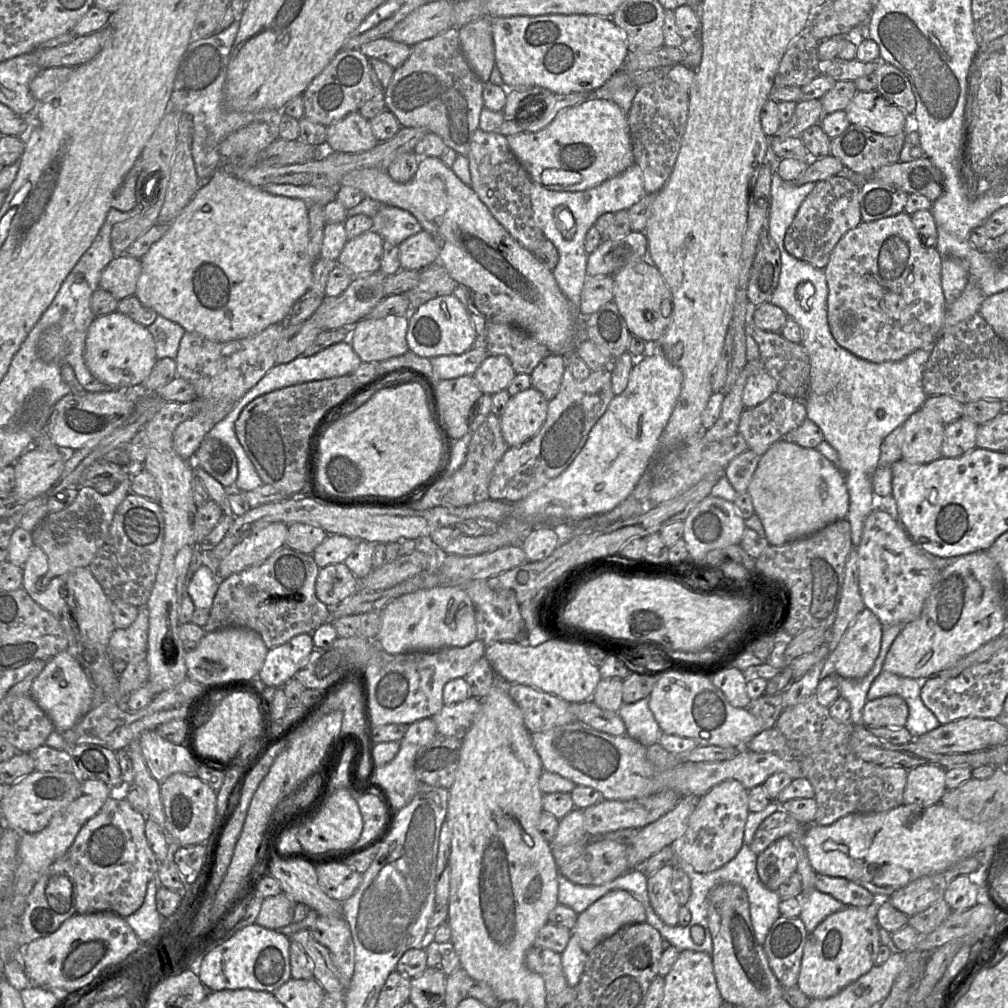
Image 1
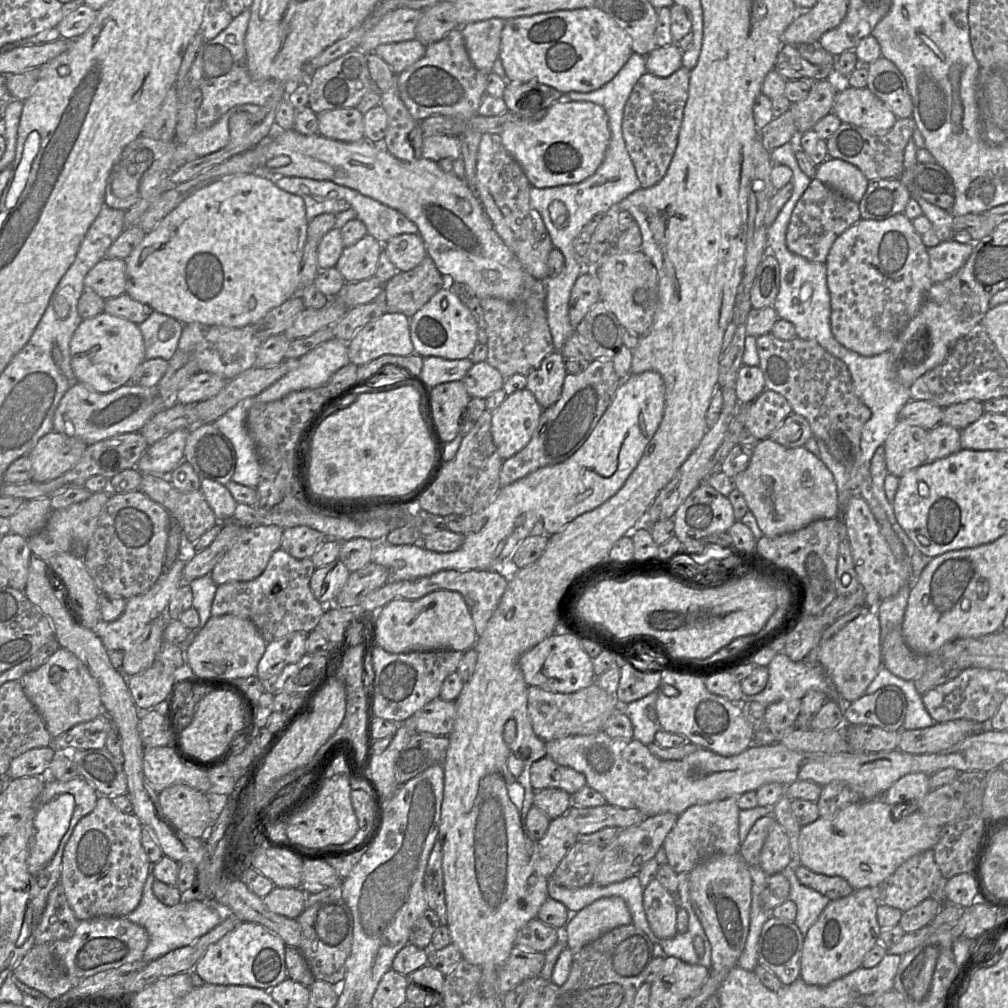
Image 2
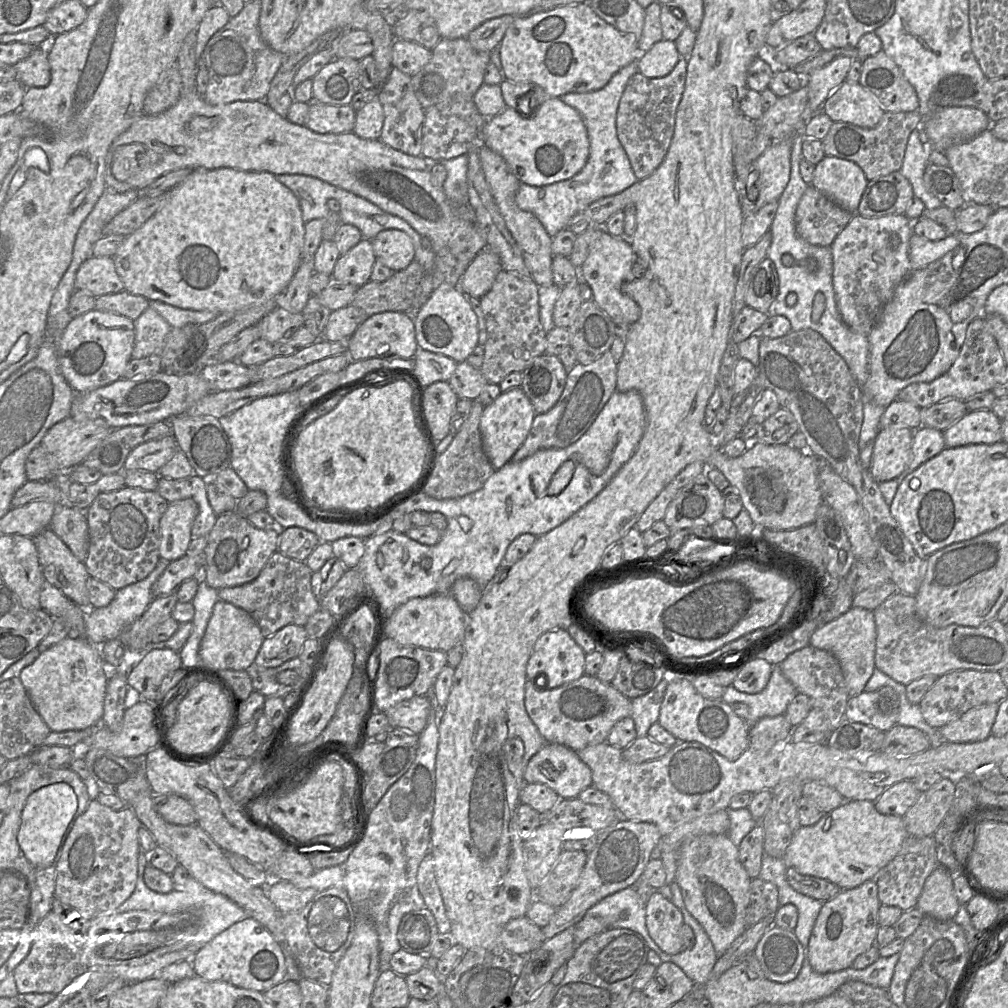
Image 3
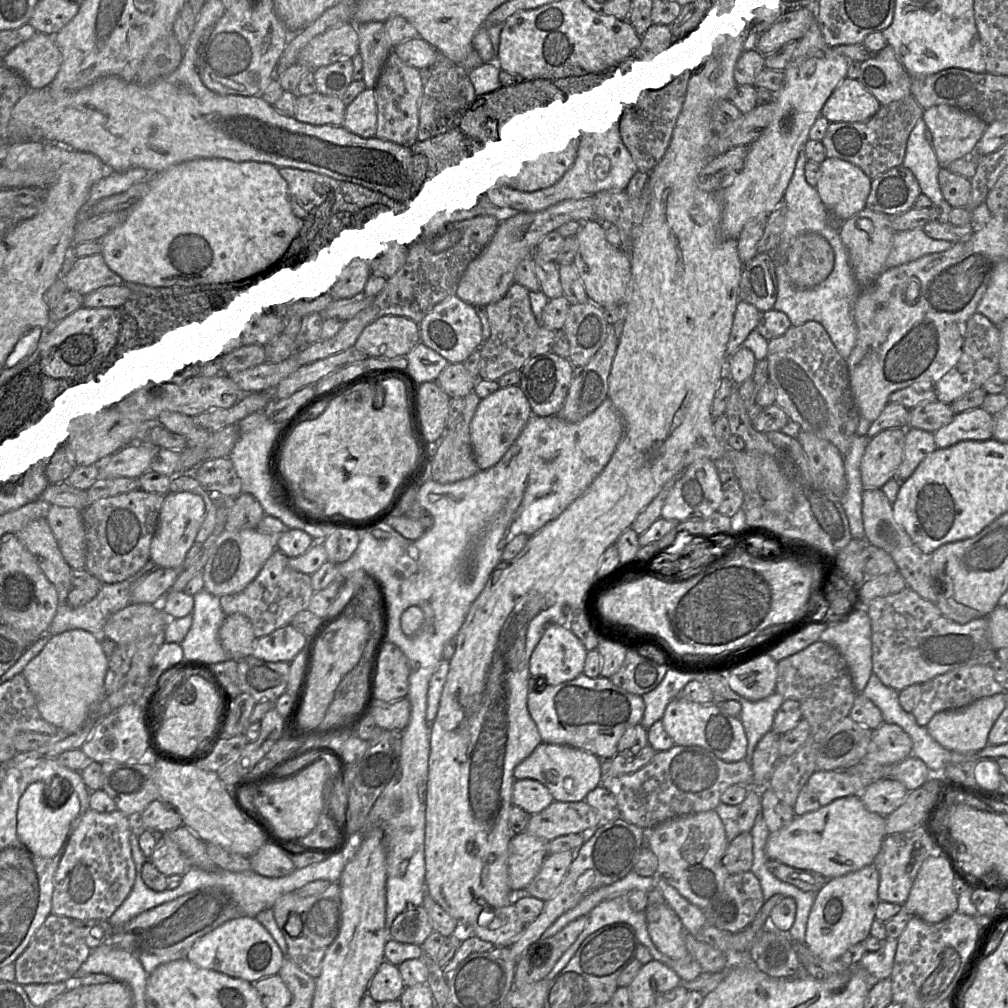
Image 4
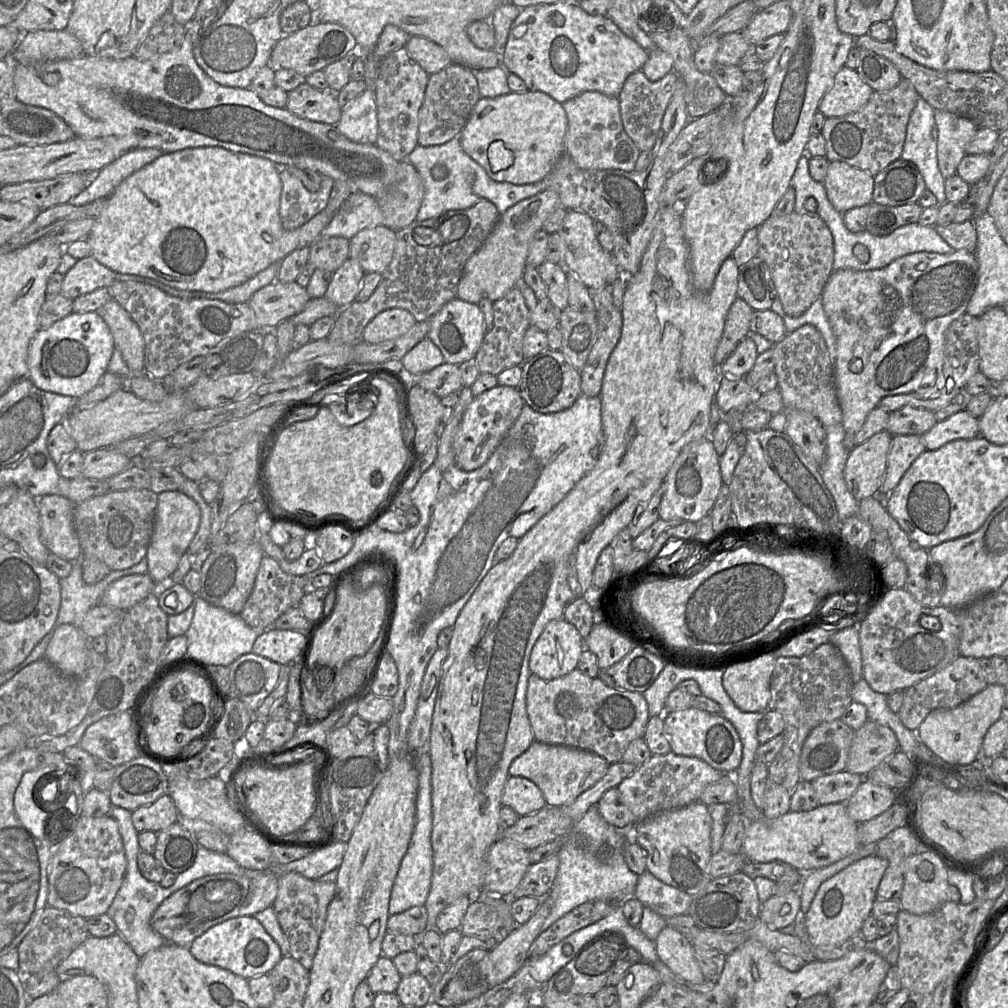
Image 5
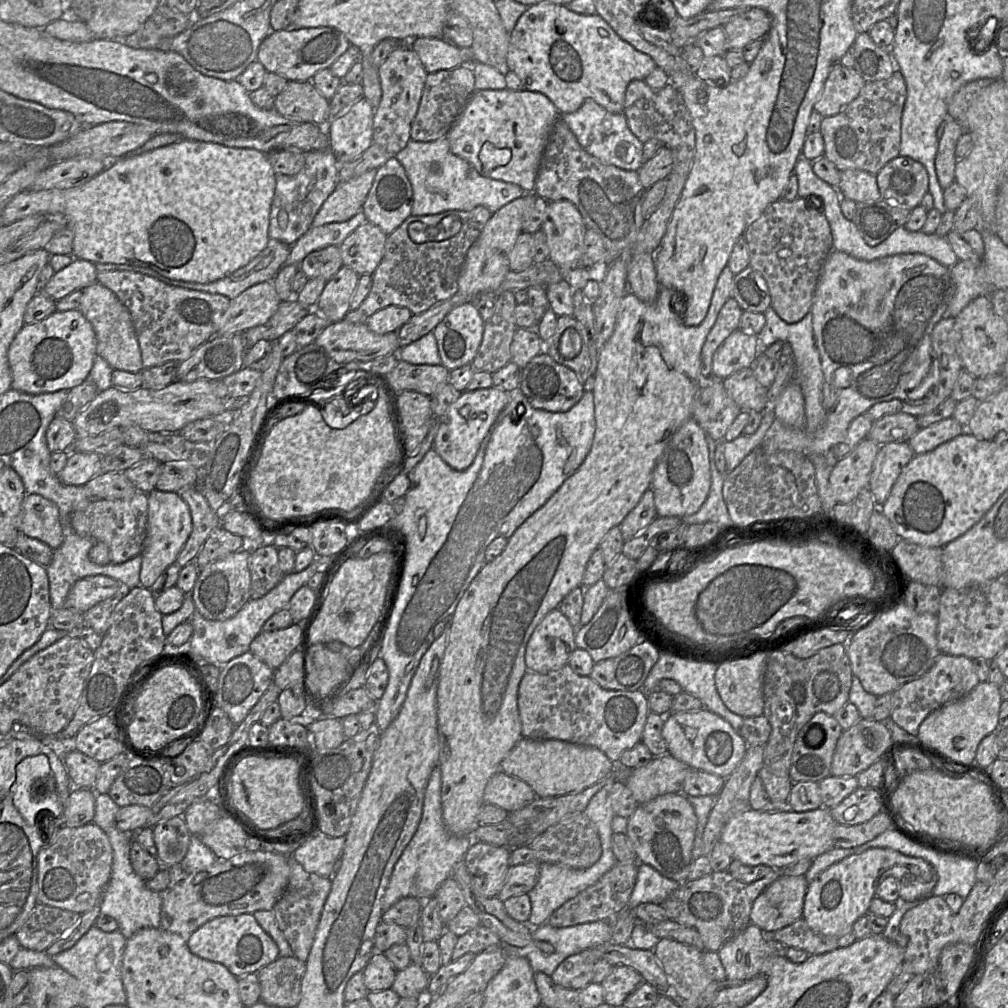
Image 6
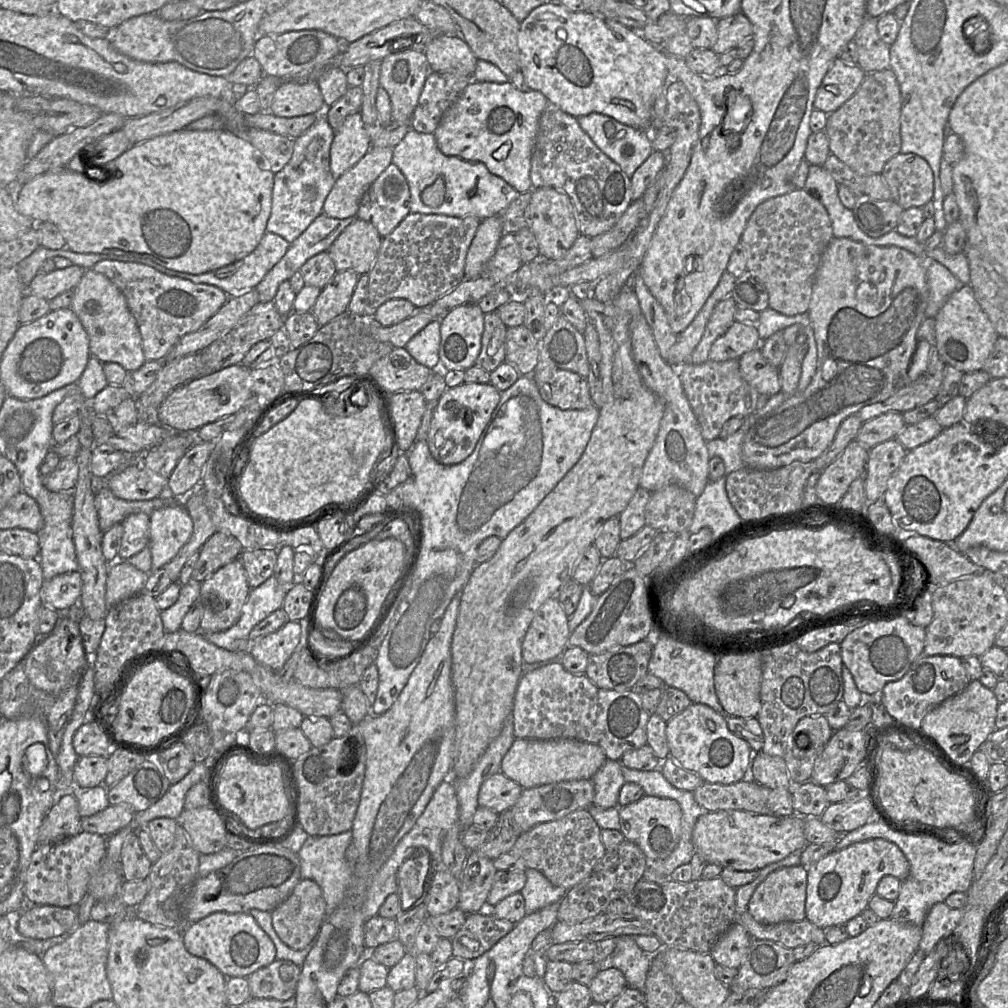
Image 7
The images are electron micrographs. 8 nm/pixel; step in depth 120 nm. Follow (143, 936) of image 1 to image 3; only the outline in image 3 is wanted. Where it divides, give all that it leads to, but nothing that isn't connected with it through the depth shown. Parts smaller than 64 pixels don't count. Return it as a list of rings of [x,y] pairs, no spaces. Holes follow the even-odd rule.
[[[140,847],[138,854],[138,877],[135,890],[133,894],[116,909],[116,912],[126,913],[132,910],[147,910],[160,913],[188,913],[189,915],[195,916],[198,919],[198,930],[193,936],[183,939],[183,941],[185,941],[185,947],[182,949],[188,947],[199,947],[200,949],[231,925],[249,917],[247,913],[233,901],[224,895],[208,890],[192,877],[189,878],[181,890],[173,890],[168,894],[159,894],[150,890],[144,882],[144,870],[147,865],[145,853]]]

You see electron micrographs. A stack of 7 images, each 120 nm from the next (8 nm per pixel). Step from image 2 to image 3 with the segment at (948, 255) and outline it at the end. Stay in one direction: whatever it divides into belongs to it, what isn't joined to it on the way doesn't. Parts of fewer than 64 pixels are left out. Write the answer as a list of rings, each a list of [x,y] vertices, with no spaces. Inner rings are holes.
[[[913,233],[909,240],[909,260],[913,270],[925,268],[940,259],[960,243],[959,234],[949,235],[939,241],[931,241]]]

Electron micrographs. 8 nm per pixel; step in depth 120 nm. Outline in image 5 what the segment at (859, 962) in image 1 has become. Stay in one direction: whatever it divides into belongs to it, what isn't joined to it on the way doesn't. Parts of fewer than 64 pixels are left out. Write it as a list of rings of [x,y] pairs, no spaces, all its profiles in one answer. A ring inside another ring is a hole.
[[[870,855],[850,864],[819,887],[806,917],[806,929],[813,945],[821,949],[832,949],[861,934],[861,928],[871,915],[877,889],[888,867],[888,861]]]

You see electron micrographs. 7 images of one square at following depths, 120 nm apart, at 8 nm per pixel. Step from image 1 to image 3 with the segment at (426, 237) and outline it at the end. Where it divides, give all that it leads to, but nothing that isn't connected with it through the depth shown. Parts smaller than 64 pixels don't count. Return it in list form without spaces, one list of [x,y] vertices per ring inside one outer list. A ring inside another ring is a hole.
[[[387,229],[371,239],[377,260],[392,271],[405,269],[414,259],[415,248],[411,238],[398,229]]]

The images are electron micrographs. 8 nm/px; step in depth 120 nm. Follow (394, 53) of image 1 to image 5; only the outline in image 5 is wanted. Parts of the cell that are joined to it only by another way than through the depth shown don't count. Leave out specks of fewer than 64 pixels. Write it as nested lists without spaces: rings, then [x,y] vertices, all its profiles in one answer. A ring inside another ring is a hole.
[[[410,36],[405,49],[411,59],[429,75],[452,64],[452,60],[443,47],[422,36]]]

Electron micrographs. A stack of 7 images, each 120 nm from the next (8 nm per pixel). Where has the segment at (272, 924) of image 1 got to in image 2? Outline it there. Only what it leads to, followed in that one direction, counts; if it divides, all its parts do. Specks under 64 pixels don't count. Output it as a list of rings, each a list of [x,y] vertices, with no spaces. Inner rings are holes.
[[[274,887],[262,899],[271,912],[289,919],[296,919],[305,910],[303,890],[300,888]]]

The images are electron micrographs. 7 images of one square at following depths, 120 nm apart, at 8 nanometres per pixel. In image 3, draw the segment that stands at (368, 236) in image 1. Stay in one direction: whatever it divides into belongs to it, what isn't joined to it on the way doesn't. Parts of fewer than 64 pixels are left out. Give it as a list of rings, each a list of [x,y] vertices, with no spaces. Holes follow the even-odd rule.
[[[362,238],[349,251],[340,255],[331,277],[338,282],[360,287],[370,280],[375,261],[371,240]]]

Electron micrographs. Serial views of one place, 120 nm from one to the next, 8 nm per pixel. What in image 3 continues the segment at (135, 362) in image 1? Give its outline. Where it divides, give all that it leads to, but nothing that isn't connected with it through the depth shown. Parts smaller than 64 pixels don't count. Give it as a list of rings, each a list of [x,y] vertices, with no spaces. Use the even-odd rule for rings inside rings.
[[[90,310],[74,317],[65,328],[57,347],[61,373],[75,394],[83,394],[124,377],[134,347],[134,321],[124,315]]]

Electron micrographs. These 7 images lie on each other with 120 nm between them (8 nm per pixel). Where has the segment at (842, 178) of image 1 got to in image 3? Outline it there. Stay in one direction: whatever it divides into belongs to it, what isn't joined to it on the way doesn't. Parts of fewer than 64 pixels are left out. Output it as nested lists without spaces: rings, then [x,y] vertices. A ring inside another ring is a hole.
[[[809,185],[796,209],[796,232],[811,245],[831,247],[854,214]]]

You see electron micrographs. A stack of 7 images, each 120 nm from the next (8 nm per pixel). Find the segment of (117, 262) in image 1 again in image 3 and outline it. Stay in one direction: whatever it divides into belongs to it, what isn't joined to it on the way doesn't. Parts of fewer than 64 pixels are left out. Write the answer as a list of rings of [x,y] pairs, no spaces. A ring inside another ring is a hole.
[[[92,256],[78,268],[75,288],[98,297],[118,293],[124,290],[124,285],[116,272],[113,257]]]

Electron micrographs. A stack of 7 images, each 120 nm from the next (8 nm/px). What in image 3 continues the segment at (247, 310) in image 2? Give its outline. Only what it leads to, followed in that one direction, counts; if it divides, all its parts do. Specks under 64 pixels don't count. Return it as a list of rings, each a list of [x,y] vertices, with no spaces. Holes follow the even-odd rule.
[[[221,167],[196,168],[165,194],[165,204],[139,229],[125,236],[113,255],[124,290],[178,308],[218,314],[281,297],[303,259],[305,223],[291,189],[270,172]]]

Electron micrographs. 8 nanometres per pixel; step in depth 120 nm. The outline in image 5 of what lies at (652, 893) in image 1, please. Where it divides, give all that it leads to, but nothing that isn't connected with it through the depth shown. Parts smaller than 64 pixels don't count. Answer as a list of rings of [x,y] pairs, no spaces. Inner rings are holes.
[[[666,925],[654,943],[659,960],[672,972],[696,984],[706,980],[695,959],[692,943],[680,931]]]

